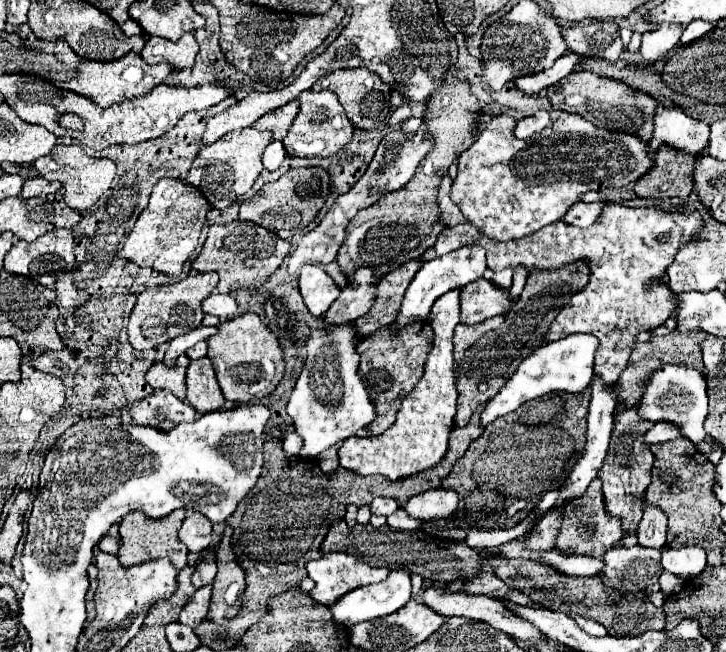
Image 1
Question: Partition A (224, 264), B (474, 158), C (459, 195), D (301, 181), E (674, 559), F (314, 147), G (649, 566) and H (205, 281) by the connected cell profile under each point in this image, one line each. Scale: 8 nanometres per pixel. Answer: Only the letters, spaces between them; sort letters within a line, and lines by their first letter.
A
B C
D
E
F
G
H

